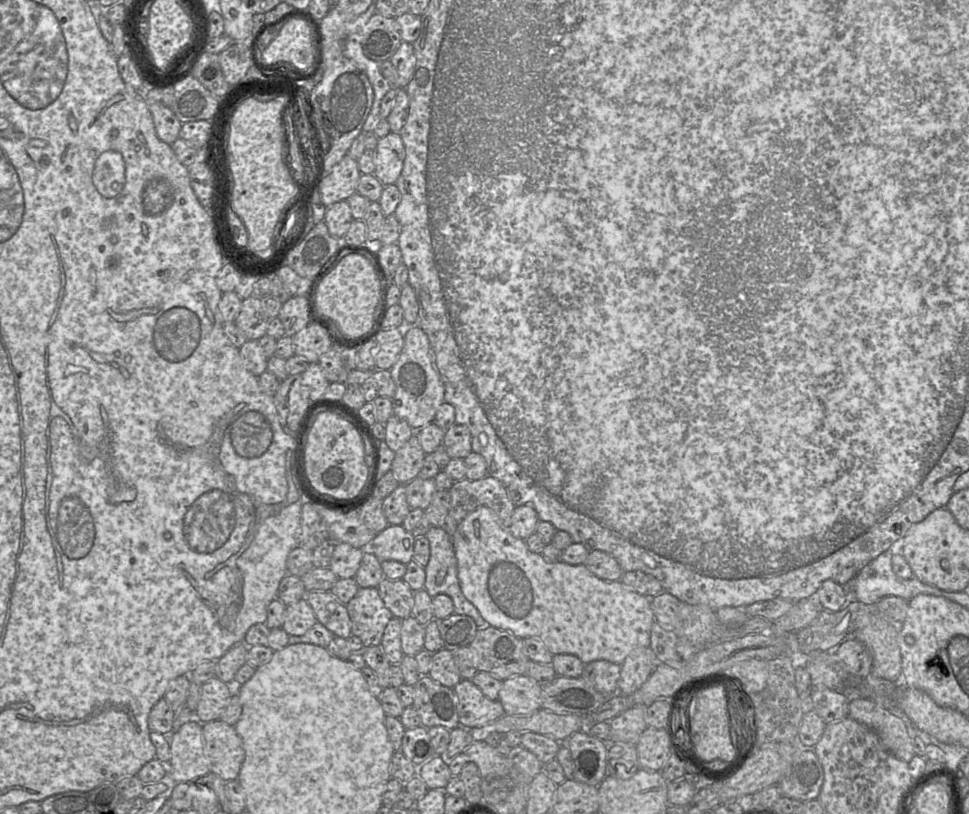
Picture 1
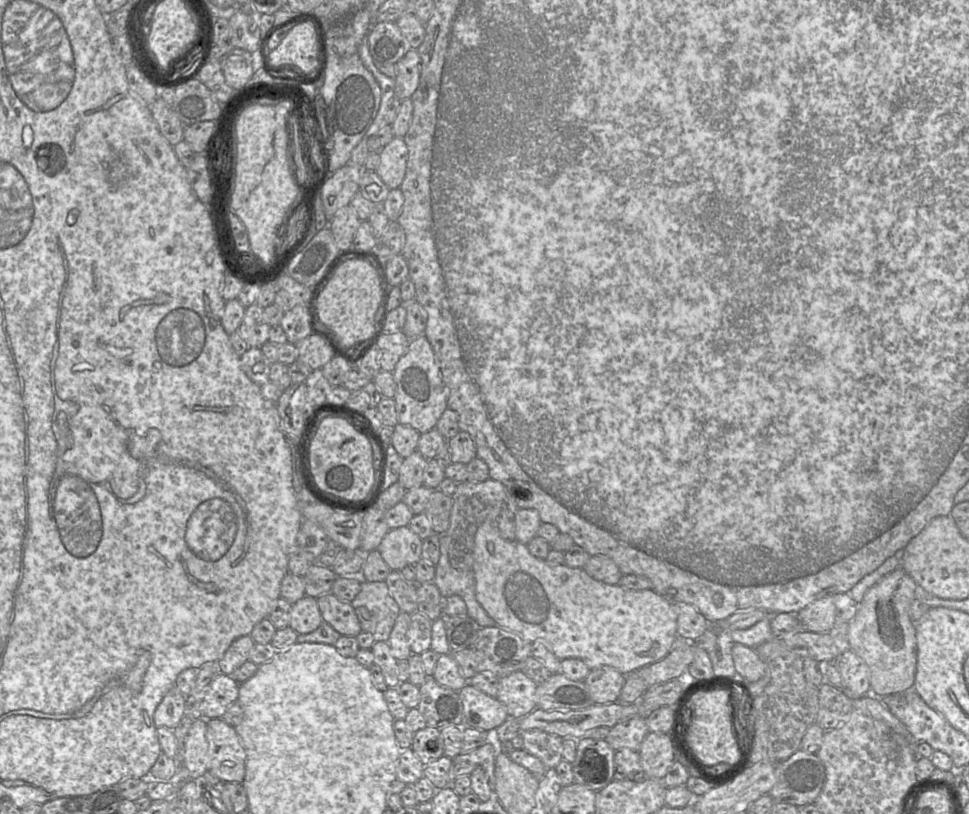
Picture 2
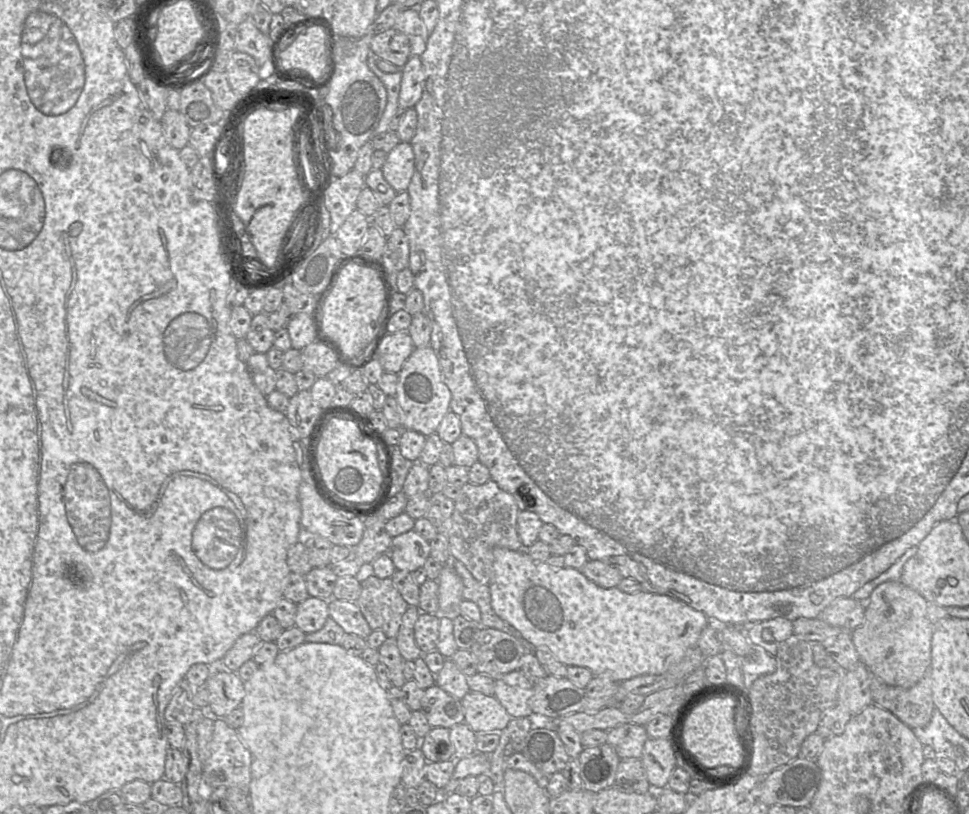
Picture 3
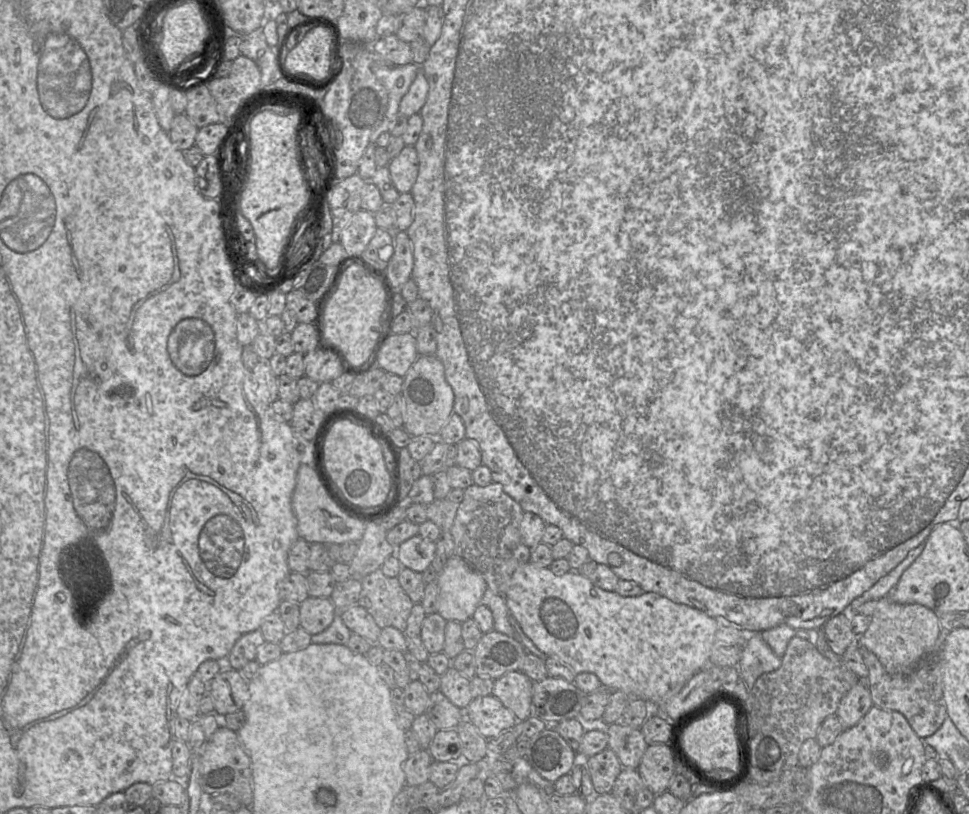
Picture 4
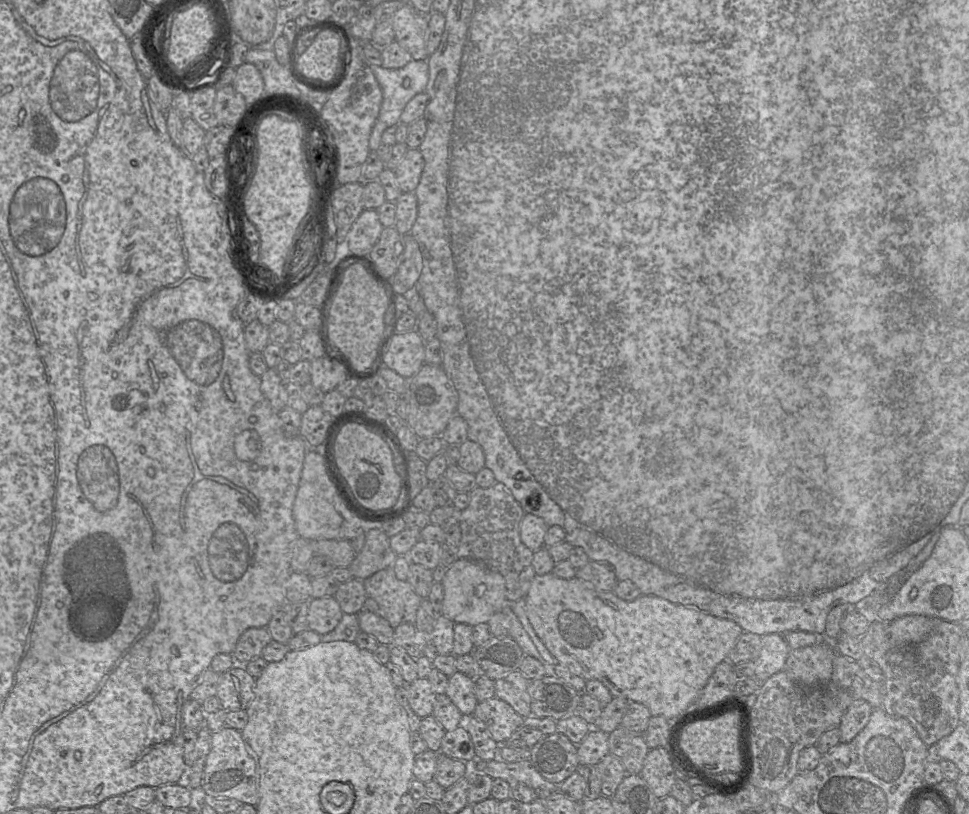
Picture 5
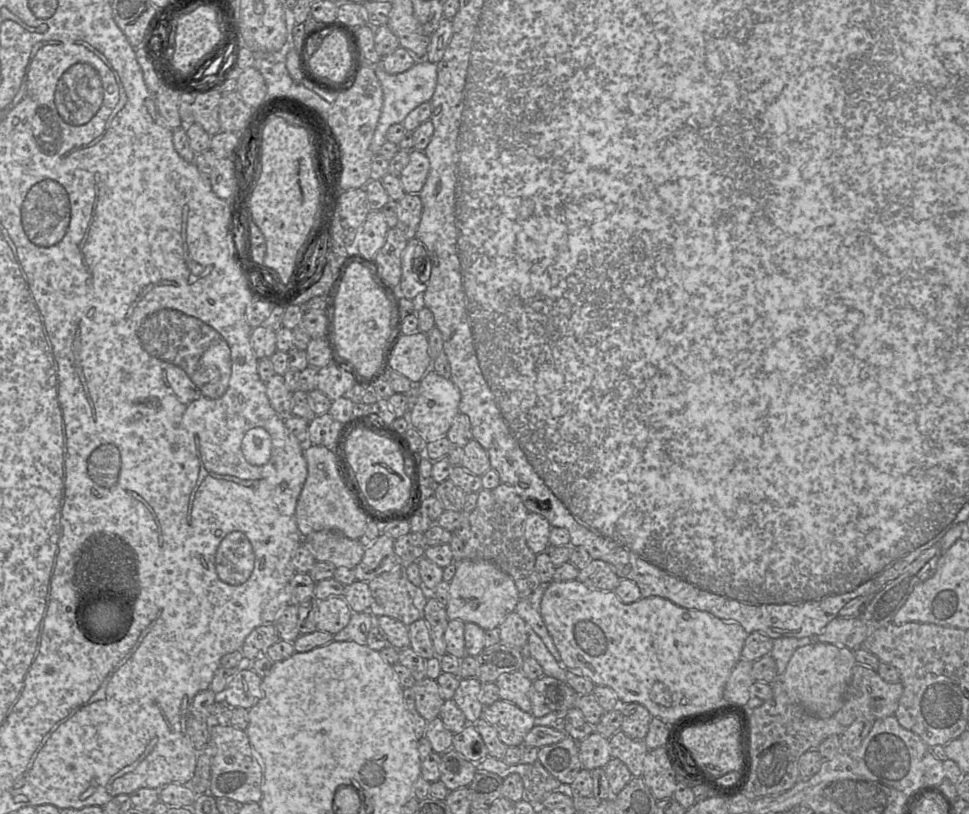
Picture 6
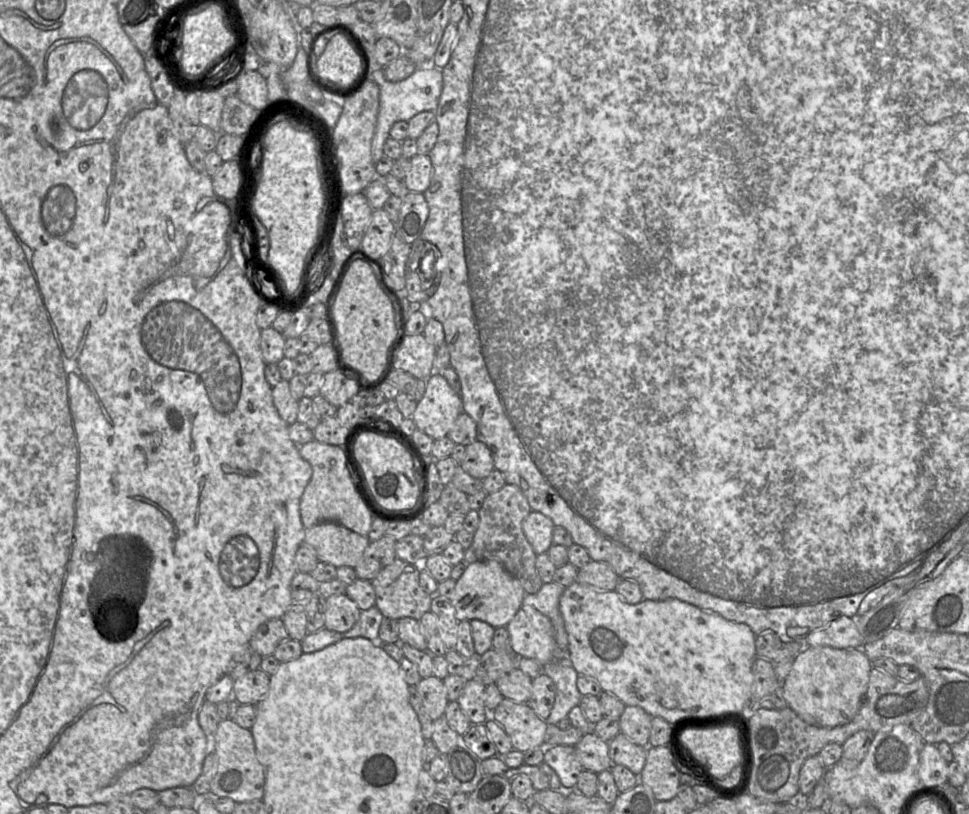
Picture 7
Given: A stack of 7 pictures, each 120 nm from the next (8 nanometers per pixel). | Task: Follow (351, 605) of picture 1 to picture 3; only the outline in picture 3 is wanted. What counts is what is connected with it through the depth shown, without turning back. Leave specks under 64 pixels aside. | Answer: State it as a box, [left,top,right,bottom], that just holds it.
[357,570,409,639]

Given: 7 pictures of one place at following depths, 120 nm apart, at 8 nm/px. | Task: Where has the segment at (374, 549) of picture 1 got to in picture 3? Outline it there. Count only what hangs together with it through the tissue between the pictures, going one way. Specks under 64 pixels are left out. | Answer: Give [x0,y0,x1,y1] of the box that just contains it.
[389,529,430,572]

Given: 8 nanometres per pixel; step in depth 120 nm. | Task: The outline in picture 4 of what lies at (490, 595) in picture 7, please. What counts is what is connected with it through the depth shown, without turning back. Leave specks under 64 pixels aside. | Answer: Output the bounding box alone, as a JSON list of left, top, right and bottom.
[438,555,488,621]

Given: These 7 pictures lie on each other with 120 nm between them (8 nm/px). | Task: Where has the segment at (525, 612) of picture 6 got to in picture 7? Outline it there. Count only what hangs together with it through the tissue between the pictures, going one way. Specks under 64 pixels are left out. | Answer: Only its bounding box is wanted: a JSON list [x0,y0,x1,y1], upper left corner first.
[523,581,568,653]

